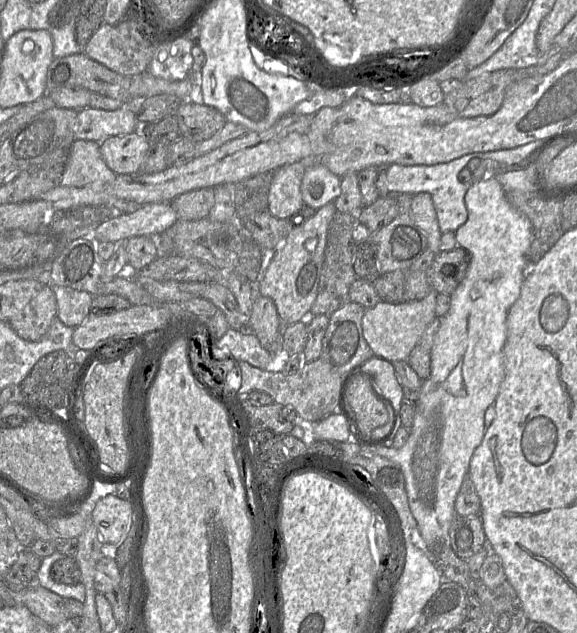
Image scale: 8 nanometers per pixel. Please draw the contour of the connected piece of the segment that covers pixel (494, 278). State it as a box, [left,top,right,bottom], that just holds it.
[357,176,532,547]

